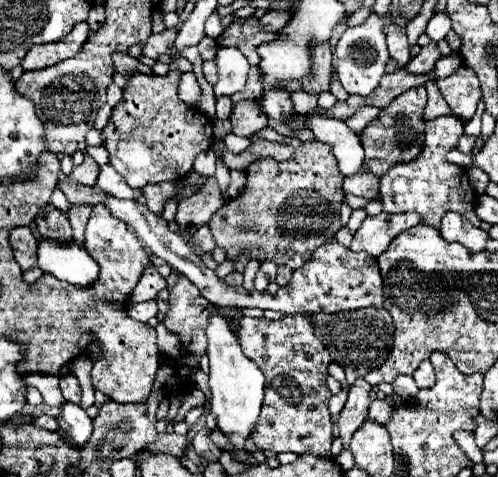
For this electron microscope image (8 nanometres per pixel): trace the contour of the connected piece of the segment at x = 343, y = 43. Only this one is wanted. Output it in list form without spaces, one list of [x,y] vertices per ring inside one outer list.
[[[371,14],[365,24],[355,26],[355,28],[347,28],[343,32],[343,36],[339,38],[337,46],[335,46],[335,68],[339,74],[339,80],[343,84],[343,88],[349,94],[359,94],[359,96],[369,96],[377,86],[379,80],[385,74],[385,62],[389,60],[389,50],[385,44],[385,34],[383,34],[383,26],[389,24],[393,18],[379,18],[375,14]]]

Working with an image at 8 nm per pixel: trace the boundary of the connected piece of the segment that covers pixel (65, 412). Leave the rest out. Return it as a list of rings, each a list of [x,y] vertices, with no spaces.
[[[65,402],[61,406],[61,416],[57,418],[57,422],[59,422],[59,430],[67,432],[67,436],[77,446],[85,446],[85,442],[89,442],[93,424],[91,424],[91,418],[87,416],[87,412],[79,404]]]

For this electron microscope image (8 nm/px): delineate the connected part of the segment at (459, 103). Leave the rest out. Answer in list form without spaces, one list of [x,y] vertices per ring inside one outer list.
[[[461,66],[451,76],[439,78],[437,88],[443,94],[443,98],[447,100],[453,116],[457,116],[461,120],[473,118],[473,114],[477,110],[477,102],[481,100],[481,94],[477,88],[477,76],[473,74],[473,70],[469,70],[467,66]]]

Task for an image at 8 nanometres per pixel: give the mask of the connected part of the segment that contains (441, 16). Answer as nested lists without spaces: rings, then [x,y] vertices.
[[[446,11],[434,15],[427,24],[425,33],[431,40],[438,42],[445,38],[451,29],[451,20]]]

